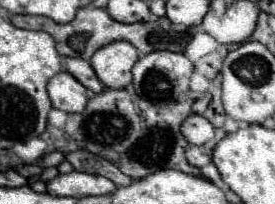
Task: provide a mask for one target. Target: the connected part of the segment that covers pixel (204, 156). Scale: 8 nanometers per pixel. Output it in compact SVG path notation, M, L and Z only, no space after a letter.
M189 145L187 147L187 159L191 165L195 167L203 167L207 163L211 163L211 153L205 147L197 147L197 145Z

